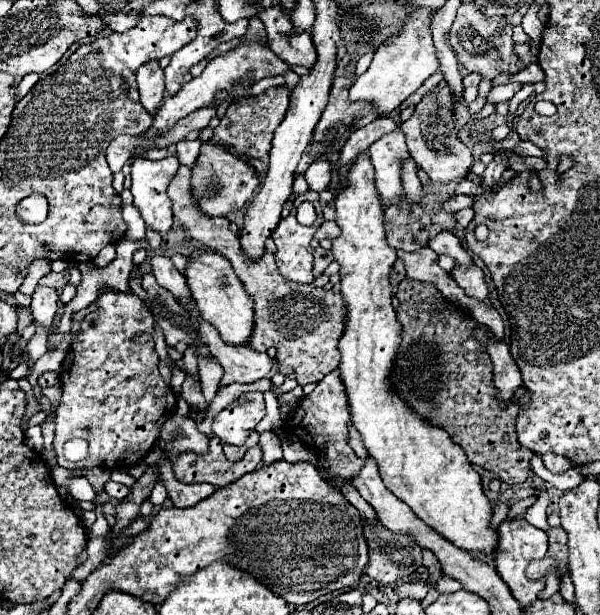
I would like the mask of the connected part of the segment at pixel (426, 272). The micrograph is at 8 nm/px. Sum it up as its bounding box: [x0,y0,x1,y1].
[398,246,472,312]

